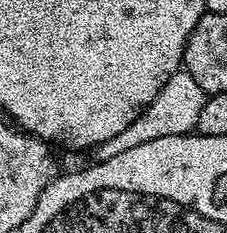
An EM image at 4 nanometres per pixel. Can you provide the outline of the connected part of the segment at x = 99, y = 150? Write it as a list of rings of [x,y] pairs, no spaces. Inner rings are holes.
[[[178,70],[171,75],[166,85],[159,91],[157,97],[150,105],[115,137],[110,137],[94,149],[94,157],[97,162],[109,160],[128,149],[134,149],[143,142],[154,141],[157,137],[191,134],[197,125],[198,116],[202,113],[207,95],[194,77],[186,70]]]

